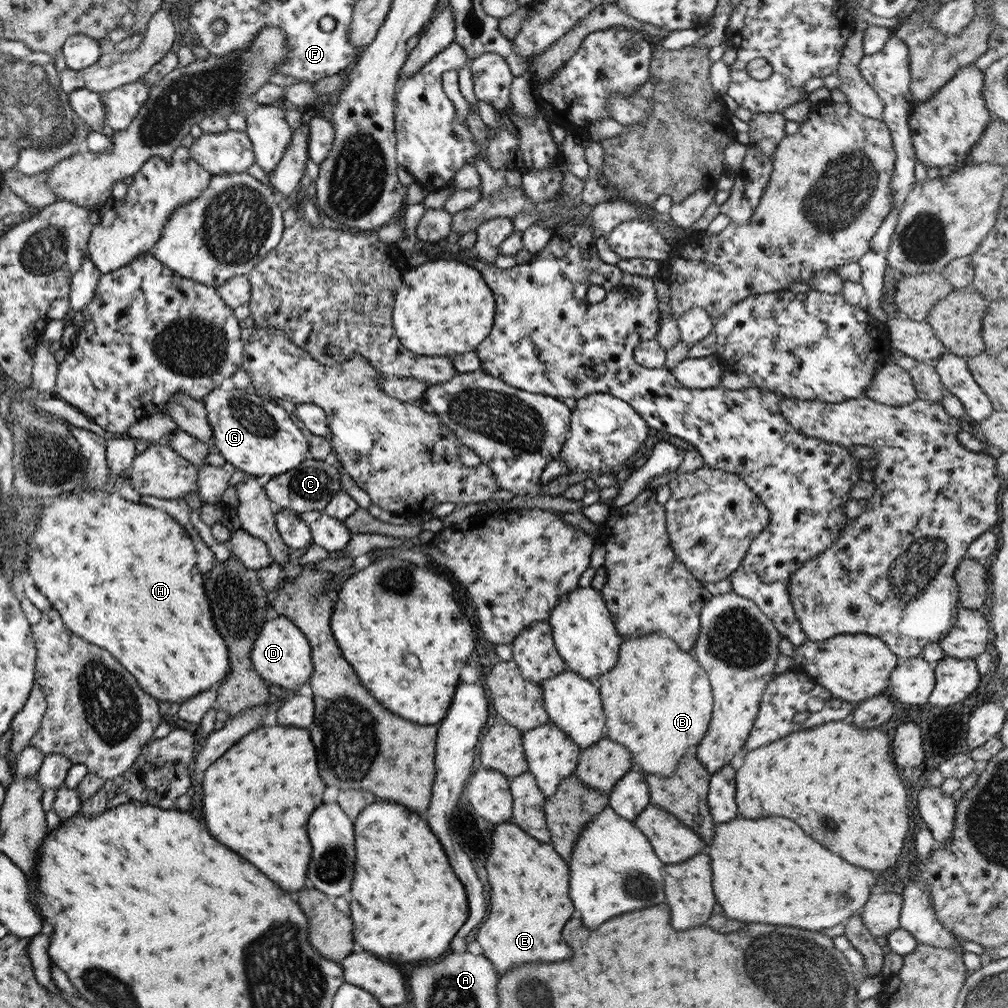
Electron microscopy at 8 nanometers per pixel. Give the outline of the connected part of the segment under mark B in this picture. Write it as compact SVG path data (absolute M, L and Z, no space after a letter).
M649 633L646 635L635 635L634 637L625 637L618 646L617 662L609 672L600 674L595 684L598 687L598 693L601 698L601 706L605 717L605 736L611 739L612 742L625 747L629 752L633 770L640 771L645 774L653 774L661 777L671 776L675 771L680 759L689 751L692 751L699 745L705 731L707 730L712 711L712 698L710 684L706 672L701 668L701 665L689 655L689 652L681 650L675 641L667 638L659 633Z

